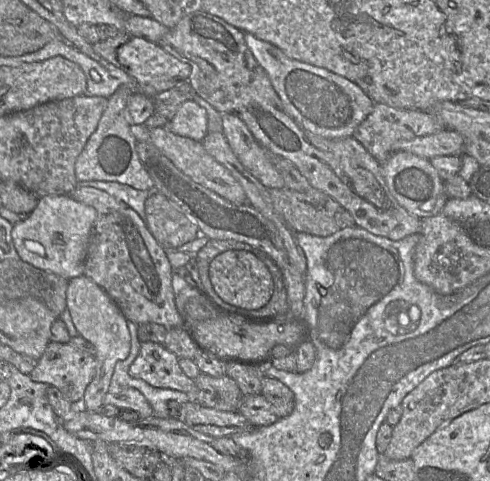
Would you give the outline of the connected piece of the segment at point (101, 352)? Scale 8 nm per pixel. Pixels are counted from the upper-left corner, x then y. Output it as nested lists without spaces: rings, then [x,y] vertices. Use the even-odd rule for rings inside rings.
[[[84,275],[69,280],[67,309],[79,335],[90,342],[96,351],[95,375],[84,391],[80,407],[97,412],[103,405],[103,398],[108,392],[116,362],[126,359],[129,355],[131,336],[127,319],[109,295],[93,280]]]

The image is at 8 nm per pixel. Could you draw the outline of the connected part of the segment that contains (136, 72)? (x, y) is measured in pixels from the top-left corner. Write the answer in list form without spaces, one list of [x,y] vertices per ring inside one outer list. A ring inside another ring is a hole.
[[[127,33],[99,41],[92,45],[102,58],[126,72],[137,84],[135,92],[155,95],[187,81],[191,72],[188,63],[182,62],[166,52],[158,43],[150,42]]]

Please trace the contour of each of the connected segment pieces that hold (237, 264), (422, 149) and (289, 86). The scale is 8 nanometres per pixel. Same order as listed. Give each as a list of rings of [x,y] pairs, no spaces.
[[[228,250],[217,255],[210,265],[210,280],[217,295],[227,304],[247,313],[264,307],[272,297],[274,282],[263,261],[247,251]]]
[[[442,129],[432,135],[400,141],[398,151],[409,152],[428,160],[438,156],[461,156],[464,154],[464,140],[456,131]]]
[[[244,32],[247,46],[267,73],[287,114],[304,130],[327,139],[352,137],[358,125],[372,112],[374,101],[355,83],[325,68],[288,57],[277,46]]]

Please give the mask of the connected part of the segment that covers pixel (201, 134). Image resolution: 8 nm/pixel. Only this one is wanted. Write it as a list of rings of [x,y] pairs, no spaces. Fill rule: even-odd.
[[[192,100],[183,102],[165,128],[170,132],[201,142],[208,133],[208,116],[204,108]]]

